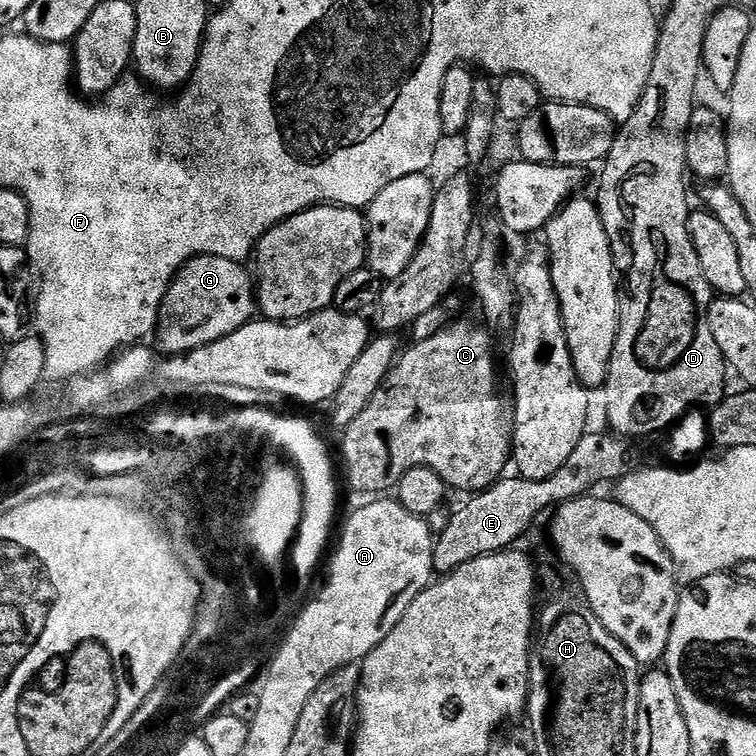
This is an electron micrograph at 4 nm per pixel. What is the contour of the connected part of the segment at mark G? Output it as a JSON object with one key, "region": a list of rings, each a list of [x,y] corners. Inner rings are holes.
{"region":[[[195,256],[180,267],[179,272],[172,279],[172,284],[166,290],[166,298],[156,319],[154,341],[156,340],[157,345],[155,344],[155,347],[157,349],[160,347],[165,357],[180,356],[184,352],[193,352],[210,342],[218,342],[218,338],[226,338],[226,334],[238,330],[257,315],[254,278],[249,269],[247,272],[244,267],[241,261],[217,256]]]}

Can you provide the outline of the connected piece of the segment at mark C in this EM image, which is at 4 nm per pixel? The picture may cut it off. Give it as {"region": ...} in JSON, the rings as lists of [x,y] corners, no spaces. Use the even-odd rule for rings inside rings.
{"region":[[[456,322],[444,329],[443,332],[434,334],[434,338],[426,338],[425,340],[416,340],[413,348],[403,349],[402,355],[397,359],[396,363],[388,372],[388,376],[384,379],[384,383],[380,385],[380,389],[374,394],[374,398],[370,398],[370,402],[366,406],[366,410],[362,410],[362,414],[358,414],[358,418],[354,418],[354,422],[350,422],[348,428],[343,429],[344,445],[341,446],[340,452],[344,455],[344,476],[348,479],[348,484],[356,492],[376,492],[372,494],[384,494],[387,490],[395,489],[396,483],[402,478],[402,474],[406,474],[406,470],[411,468],[429,468],[434,470],[434,474],[438,474],[438,478],[442,478],[449,489],[460,492],[468,492],[464,494],[475,494],[477,492],[485,492],[491,484],[495,484],[497,480],[505,475],[504,467],[509,467],[510,457],[512,454],[512,429],[514,427],[514,412],[502,397],[496,393],[496,360],[492,357],[492,340],[487,327],[475,328],[472,324],[464,324],[465,322]]]}

